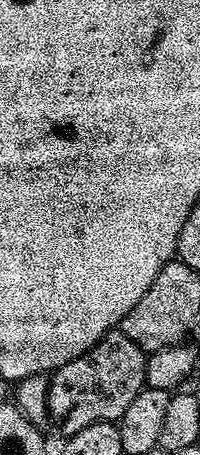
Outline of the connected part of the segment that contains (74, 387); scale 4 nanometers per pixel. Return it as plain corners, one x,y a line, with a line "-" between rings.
114,330
107,333
94,348
87,350
87,354
67,362
67,366
52,373
49,380
49,393
47,394
48,419
57,423
58,430
65,438
73,436
79,430
87,430
87,426
92,424
120,421
127,406
131,406
131,402
135,402
135,398
141,393
142,388
146,387
146,359
147,353
139,346
135,346
135,342
131,342
131,338
127,338
124,332

